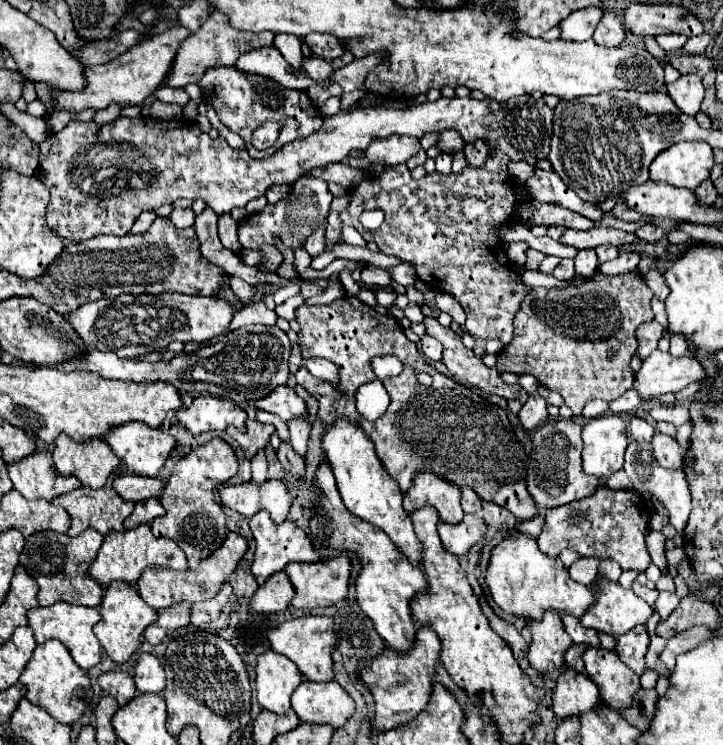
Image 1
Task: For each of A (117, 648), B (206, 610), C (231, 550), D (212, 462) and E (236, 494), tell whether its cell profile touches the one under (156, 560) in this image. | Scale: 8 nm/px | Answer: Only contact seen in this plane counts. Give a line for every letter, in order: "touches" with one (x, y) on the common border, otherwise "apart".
A: touches (120, 581)
B: apart
C: touches (160, 568)
D: touches (174, 541)
E: apart

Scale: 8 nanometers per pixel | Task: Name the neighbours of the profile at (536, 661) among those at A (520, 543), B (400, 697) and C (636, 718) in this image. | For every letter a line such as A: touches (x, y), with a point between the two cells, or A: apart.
A: touches (544, 612)
B: apart
C: apart

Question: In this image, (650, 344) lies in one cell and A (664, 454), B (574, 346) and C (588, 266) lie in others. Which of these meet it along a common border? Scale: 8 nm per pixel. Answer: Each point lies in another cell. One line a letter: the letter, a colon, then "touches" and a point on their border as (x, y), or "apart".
A: apart
B: touches (636, 336)
C: apart

